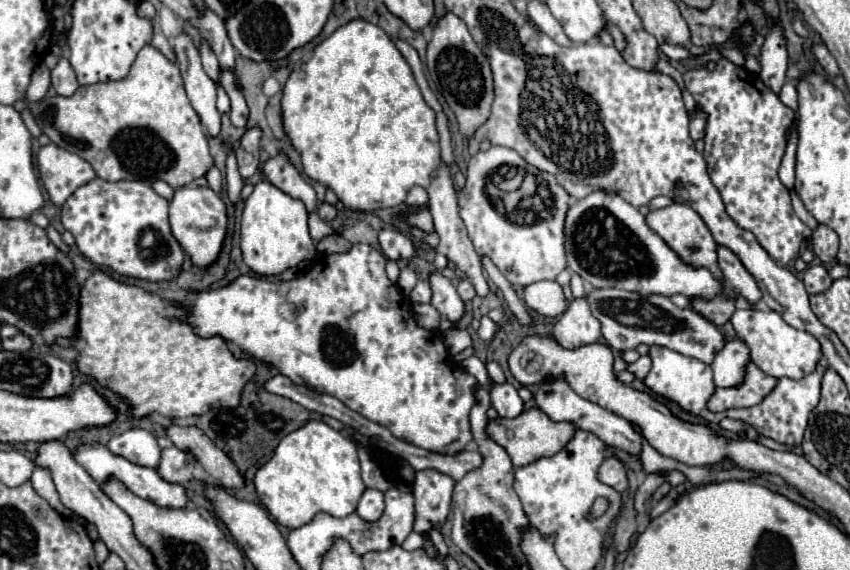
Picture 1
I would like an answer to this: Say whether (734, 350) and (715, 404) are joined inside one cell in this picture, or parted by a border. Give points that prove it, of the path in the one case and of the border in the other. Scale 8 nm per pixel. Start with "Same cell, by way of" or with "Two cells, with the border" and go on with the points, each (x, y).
Two cells, with the border (715, 387), (730, 388), (730, 386), (736, 387), (737, 385), (740, 385), (742, 383), (742, 380), (744, 379), (746, 364), (750, 361)

